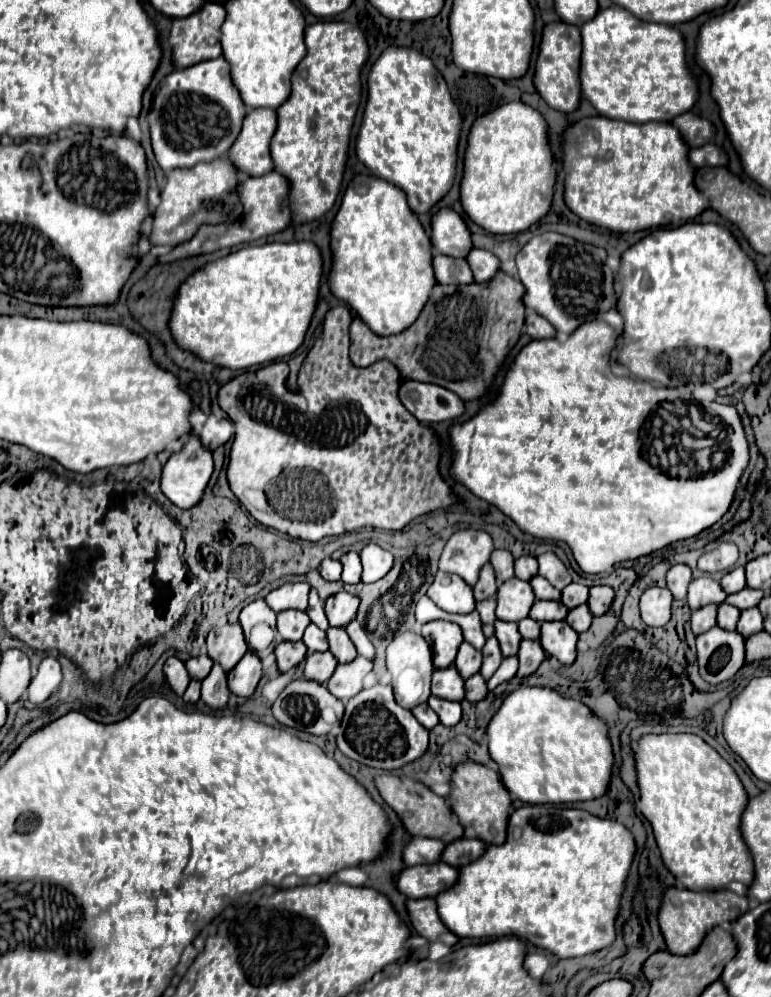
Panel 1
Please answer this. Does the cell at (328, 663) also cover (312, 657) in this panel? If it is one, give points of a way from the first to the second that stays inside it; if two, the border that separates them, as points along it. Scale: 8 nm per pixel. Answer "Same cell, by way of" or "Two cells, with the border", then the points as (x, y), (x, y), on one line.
Same cell, by way of (317, 667)

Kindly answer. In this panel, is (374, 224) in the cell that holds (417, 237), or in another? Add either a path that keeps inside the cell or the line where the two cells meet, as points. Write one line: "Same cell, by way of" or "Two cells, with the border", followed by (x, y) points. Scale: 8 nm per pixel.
Same cell, by way of (383, 236), (379, 229)

